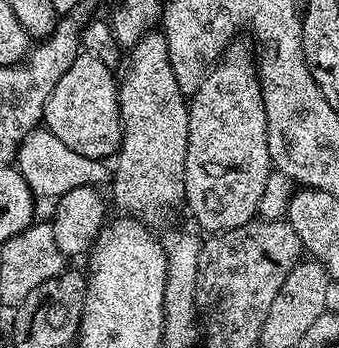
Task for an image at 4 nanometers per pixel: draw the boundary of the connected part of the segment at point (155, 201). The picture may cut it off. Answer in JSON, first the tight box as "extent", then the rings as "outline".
{"extent":[113,32,190,216],"outline":[[[147,32],[142,34],[140,38],[133,43],[134,51],[130,54],[130,63],[125,63],[126,75],[121,75],[118,82],[118,111],[122,117],[122,144],[118,147],[116,161],[113,163],[113,179],[114,186],[114,202],[118,206],[123,206],[123,211],[129,212],[134,216],[142,216],[138,214],[158,214],[165,206],[174,206],[177,202],[181,203],[184,198],[184,179],[186,176],[186,157],[188,156],[188,120],[190,119],[190,107],[188,105],[187,95],[183,94],[180,84],[176,80],[176,76],[172,72],[172,64],[168,60],[168,48],[166,40],[158,32]]]}

